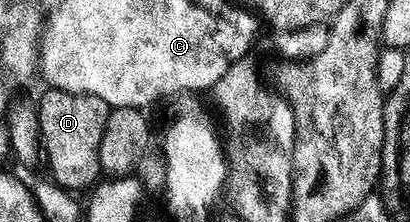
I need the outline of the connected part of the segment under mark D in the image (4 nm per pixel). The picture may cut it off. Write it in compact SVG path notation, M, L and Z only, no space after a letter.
M51 88L45 91L38 105L40 145L43 157L48 157L48 166L52 169L51 181L69 192L87 191L102 174L98 148L102 144L110 107L106 100L98 100L98 96Z

